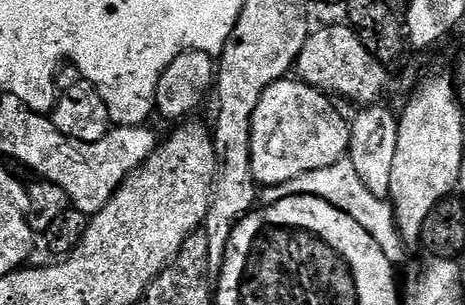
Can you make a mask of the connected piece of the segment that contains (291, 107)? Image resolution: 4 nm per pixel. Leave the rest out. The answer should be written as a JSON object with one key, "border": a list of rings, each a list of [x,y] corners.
{"border":[[[300,79],[277,81],[255,107],[251,153],[258,186],[276,187],[311,171],[331,167],[349,151],[351,125],[326,94]]]}

